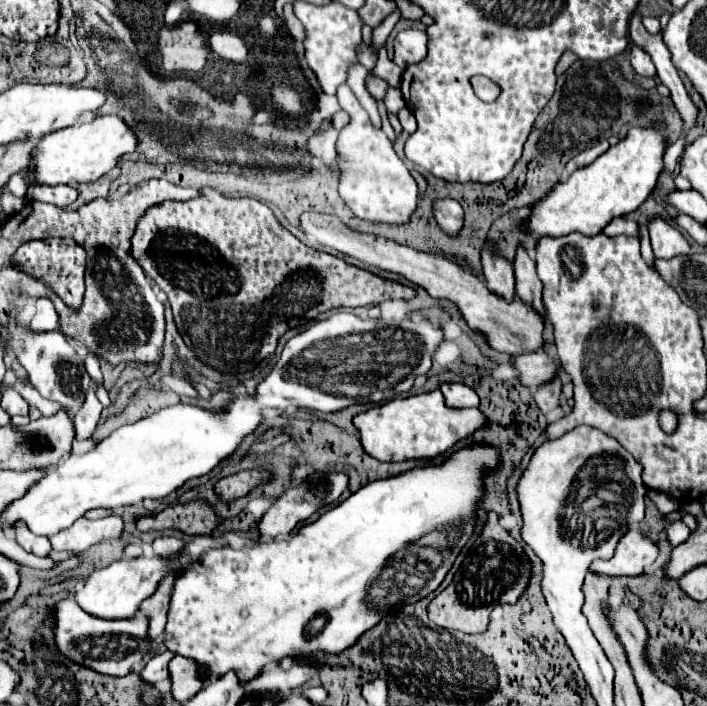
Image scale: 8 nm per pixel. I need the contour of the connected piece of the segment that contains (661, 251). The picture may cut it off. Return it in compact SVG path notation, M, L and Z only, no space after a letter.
M654 215L648 221L648 229L650 229L652 249L656 257L668 259L668 257L690 253L690 243L684 237L684 233L676 225L670 225L666 219L662 219L660 215Z

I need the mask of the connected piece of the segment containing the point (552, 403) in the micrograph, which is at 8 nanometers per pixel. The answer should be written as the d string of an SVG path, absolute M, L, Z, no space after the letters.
M554 379L548 385L538 387L538 393L536 393L534 401L536 401L538 409L544 415L548 415L550 411L560 407L560 395L562 395L562 383L560 383L560 379Z

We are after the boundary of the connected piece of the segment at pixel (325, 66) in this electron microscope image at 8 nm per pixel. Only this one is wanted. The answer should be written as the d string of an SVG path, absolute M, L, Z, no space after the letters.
M296 1L294 15L302 21L306 31L304 49L310 69L314 71L322 91L326 95L336 95L336 89L348 79L348 69L358 63L356 49L362 43L364 21L360 19L358 13L354 13L354 9L348 9L338 1L332 1L328 5L312 5L306 1Z

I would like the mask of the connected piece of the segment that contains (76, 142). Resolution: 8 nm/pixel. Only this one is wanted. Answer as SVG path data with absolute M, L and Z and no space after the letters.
M98 115L90 123L64 127L60 131L44 135L38 145L30 165L34 165L34 181L46 185L76 185L96 181L110 169L114 169L120 159L128 153L134 153L138 137L134 129L126 125L118 115Z

